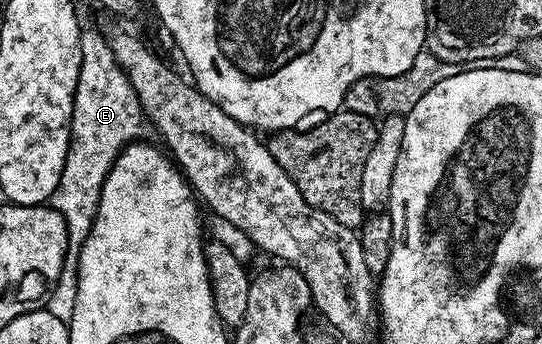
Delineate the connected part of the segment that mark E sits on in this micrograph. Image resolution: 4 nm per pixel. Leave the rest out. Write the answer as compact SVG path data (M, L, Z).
M84 29L79 35L79 43L81 44L81 68L79 69L79 83L75 89L75 99L73 100L73 112L75 114L71 117L71 143L69 144L69 152L65 156L65 168L61 168L61 180L57 180L57 188L49 199L51 209L58 212L65 220L67 261L63 263L63 274L59 277L59 281L55 283L45 299L45 309L53 316L57 316L57 320L66 323L71 321L73 304L77 300L76 263L79 261L79 250L83 247L83 241L89 236L91 225L95 223L95 213L105 176L111 171L115 157L123 152L124 146L146 139L147 133L152 133L153 130L137 100L137 92L133 92L133 84L129 84L125 72L119 67L113 56L110 41L106 37L103 39L103 34L99 30Z

